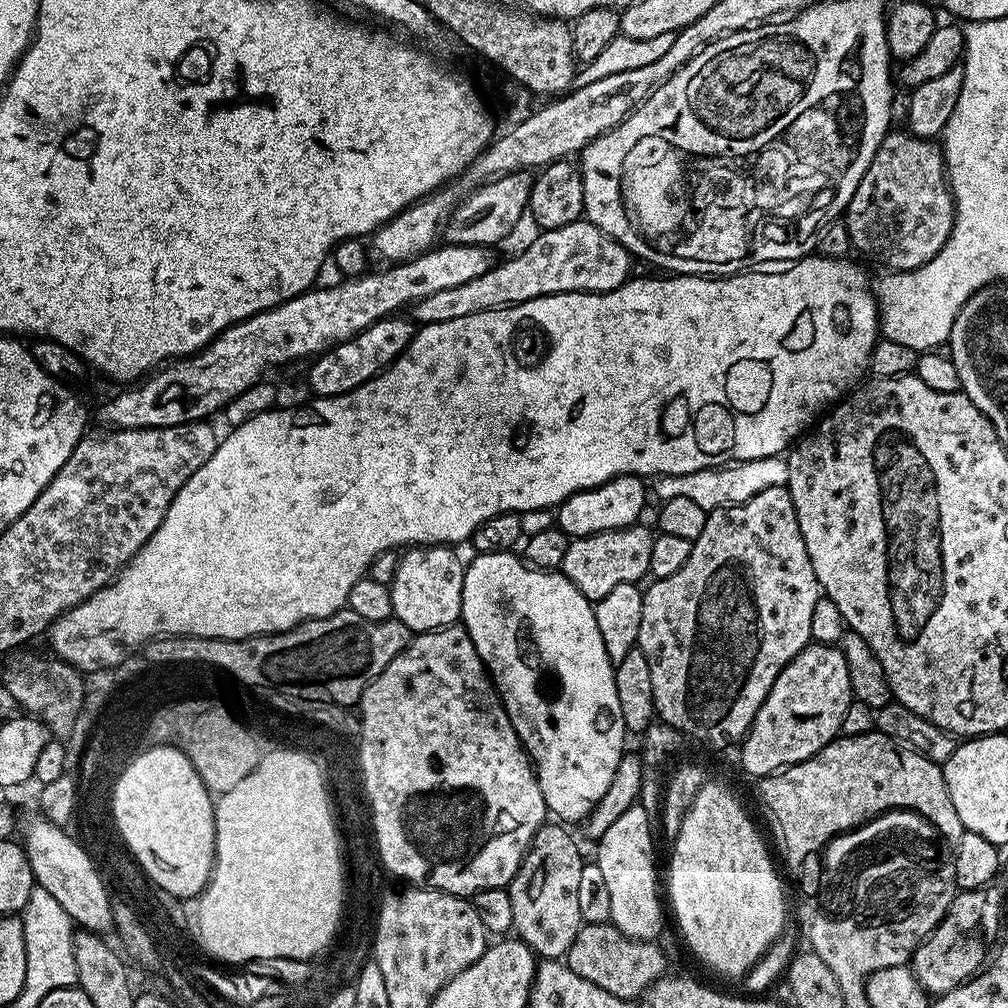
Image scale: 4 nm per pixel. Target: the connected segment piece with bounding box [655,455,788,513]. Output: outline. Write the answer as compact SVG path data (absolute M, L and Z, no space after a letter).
M783 455L767 456L757 460L744 460L740 464L729 464L722 468L694 470L681 476L662 476L655 481L657 501L670 498L691 498L695 504L702 506L704 512L713 512L715 508L726 508L729 504L750 502L754 494L762 490L783 488L788 482L788 461Z

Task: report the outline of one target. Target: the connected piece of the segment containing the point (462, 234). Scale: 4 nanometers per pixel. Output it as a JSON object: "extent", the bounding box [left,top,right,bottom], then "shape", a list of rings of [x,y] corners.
{"extent":[442,171,533,245],"shape":[[[527,171],[511,172],[467,193],[448,217],[448,223],[442,229],[443,239],[450,244],[499,245],[499,240],[506,239],[515,230],[520,215],[525,215],[532,181],[533,177]]]}

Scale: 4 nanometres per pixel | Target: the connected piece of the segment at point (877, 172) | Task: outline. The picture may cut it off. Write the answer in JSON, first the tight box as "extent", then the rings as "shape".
{"extent":[846,130,956,272],"shape":[[[907,130],[889,131],[878,146],[862,182],[854,190],[846,209],[848,236],[852,244],[864,256],[885,264],[893,272],[909,272],[922,267],[942,250],[946,238],[950,238],[952,223],[956,221],[956,205],[952,203],[952,189],[948,186],[948,174],[944,166],[944,153],[939,143],[923,140]]]}

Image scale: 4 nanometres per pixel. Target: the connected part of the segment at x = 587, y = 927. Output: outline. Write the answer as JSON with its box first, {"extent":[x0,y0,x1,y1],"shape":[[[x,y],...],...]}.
{"extent":[566,923,668,1001],"shape":[[[581,923],[578,934],[568,951],[566,962],[578,978],[586,978],[586,982],[594,982],[594,986],[602,986],[606,994],[614,994],[623,1000],[635,1001],[643,997],[652,983],[665,975],[668,960],[659,948],[659,943],[650,940],[631,940],[622,930],[612,923]]]}

